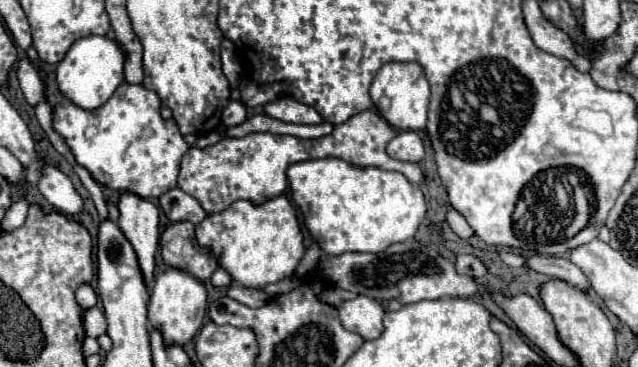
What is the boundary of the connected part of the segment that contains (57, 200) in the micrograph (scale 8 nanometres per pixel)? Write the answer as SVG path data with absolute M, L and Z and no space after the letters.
M44 165L38 189L46 197L46 201L64 215L76 215L84 209L84 201L76 193L72 181L52 165Z

